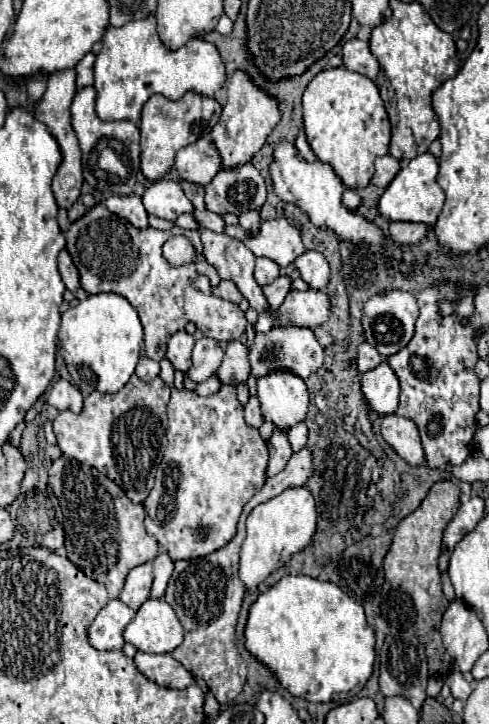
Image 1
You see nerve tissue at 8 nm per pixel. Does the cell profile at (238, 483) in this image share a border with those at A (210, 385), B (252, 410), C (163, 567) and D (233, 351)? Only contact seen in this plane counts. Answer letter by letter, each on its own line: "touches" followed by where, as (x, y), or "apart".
A: touches (207, 395)
B: touches (246, 420)
C: touches (167, 553)
D: touches (229, 383)

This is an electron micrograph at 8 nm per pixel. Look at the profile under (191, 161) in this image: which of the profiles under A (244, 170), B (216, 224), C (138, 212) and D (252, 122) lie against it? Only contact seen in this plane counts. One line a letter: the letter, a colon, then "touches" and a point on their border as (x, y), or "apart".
A: touches (213, 177)
B: apart
C: apart
D: touches (218, 151)

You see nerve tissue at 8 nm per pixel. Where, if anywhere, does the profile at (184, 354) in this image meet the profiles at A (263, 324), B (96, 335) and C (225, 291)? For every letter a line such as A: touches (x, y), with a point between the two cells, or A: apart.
A: apart
B: apart
C: apart

